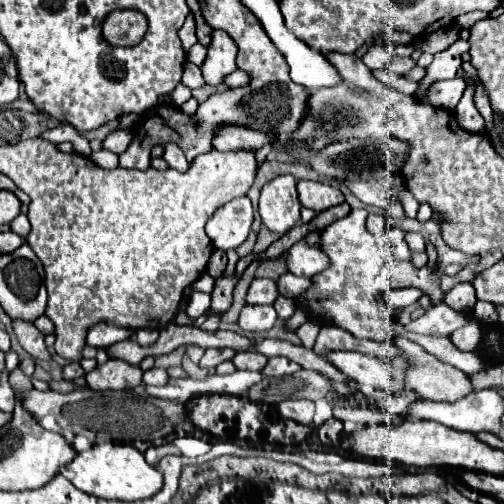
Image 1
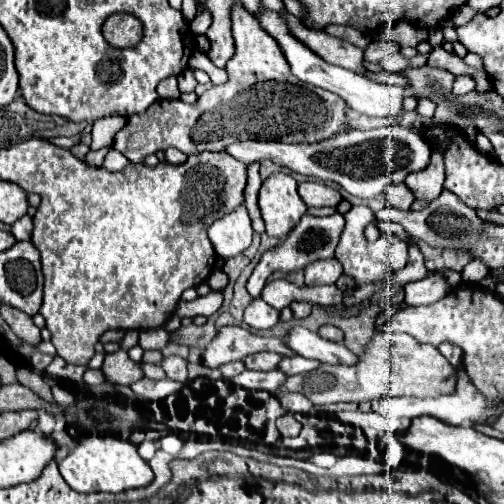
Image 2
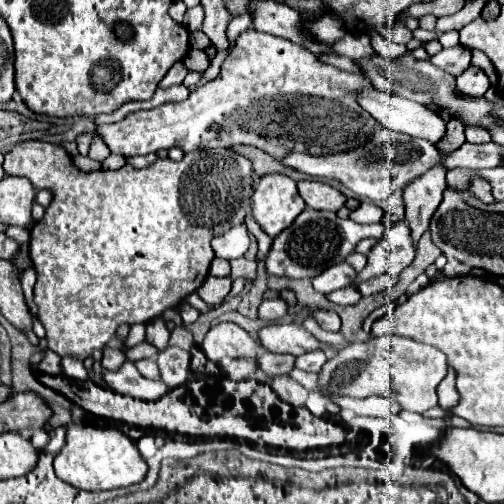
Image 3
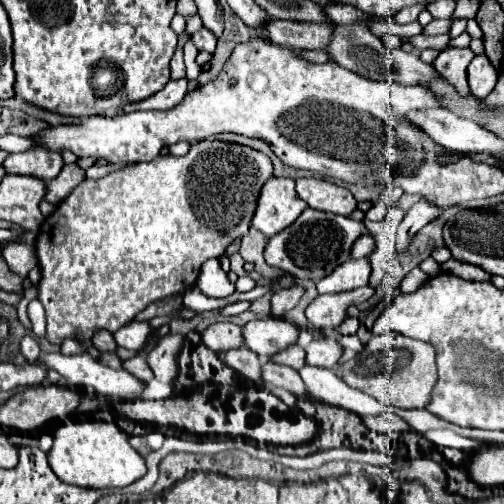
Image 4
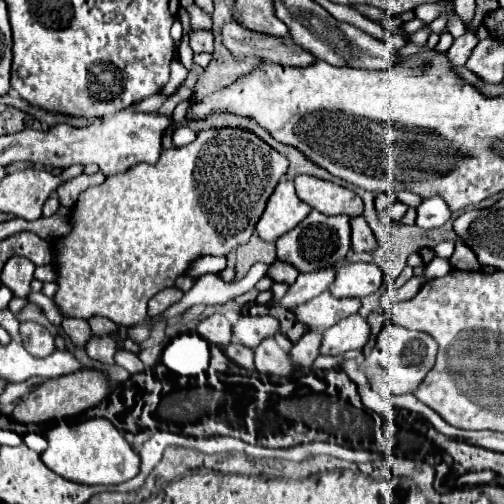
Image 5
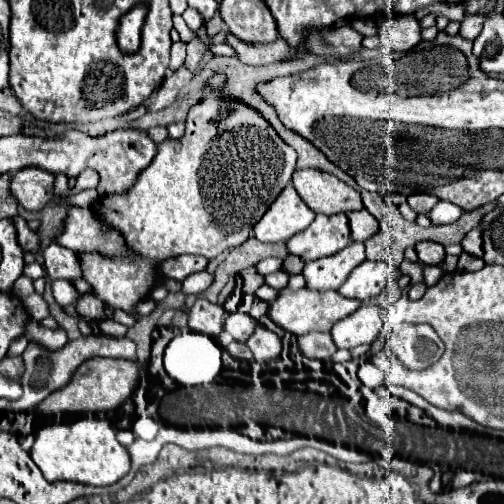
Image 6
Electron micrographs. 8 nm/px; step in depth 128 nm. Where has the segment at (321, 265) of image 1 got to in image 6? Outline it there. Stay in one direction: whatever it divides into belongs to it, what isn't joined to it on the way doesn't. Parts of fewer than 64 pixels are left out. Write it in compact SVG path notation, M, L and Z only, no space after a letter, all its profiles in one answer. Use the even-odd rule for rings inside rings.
M370 262L358 264L346 278L346 282L338 288L338 292L346 298L356 298L360 302L376 298L382 288L386 286L386 280L392 276L388 272L388 266L384 262Z

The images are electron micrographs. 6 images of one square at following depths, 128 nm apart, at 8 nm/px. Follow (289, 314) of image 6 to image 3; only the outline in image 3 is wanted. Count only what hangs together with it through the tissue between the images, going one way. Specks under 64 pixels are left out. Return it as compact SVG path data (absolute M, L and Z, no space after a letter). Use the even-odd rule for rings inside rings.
M380 274L380 276L374 276L370 280L361 282L358 291L362 296L372 296L372 294L390 290L398 282L398 278L400 278L398 274ZM318 312L316 322L320 324L320 328L324 328L328 332L338 332L340 330L340 318L334 312Z

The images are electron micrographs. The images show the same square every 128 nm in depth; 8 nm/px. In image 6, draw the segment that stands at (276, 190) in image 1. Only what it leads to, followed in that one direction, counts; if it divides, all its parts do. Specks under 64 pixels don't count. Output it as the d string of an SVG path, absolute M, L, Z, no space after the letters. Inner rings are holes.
M288 184L262 216L260 224L256 224L254 234L260 242L286 242L290 236L304 230L314 216L316 214L302 202L294 186Z

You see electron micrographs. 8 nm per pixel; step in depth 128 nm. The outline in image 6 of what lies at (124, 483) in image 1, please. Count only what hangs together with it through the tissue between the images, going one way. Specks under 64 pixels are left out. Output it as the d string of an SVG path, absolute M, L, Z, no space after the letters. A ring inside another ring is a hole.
M82 418L72 423L52 424L35 435L30 456L50 482L70 480L92 486L110 486L130 470L130 454L116 440L116 432L114 424L104 418Z

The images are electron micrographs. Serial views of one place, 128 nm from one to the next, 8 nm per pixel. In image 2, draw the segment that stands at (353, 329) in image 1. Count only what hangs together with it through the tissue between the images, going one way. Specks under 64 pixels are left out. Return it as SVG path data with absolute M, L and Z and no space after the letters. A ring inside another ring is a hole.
M352 206L352 210L344 214L344 220L346 224L340 234L340 242L336 246L336 260L342 264L344 274L354 278L356 286L372 282L388 282L394 270L374 262L366 253L368 240L364 236L364 228L368 222L376 220L374 212L368 206ZM432 270L426 278L407 283L404 286L405 303L412 306L428 305L438 302L450 292L448 282L442 272Z

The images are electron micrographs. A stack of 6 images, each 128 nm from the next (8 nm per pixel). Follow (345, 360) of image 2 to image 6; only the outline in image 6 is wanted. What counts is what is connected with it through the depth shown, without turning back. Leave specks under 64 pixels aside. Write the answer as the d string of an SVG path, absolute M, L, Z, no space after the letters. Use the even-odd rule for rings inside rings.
M232 312L232 314L226 314L226 320L224 320L224 330L238 342L246 342L252 332L256 330L258 322L248 316L248 314L240 314L240 312Z

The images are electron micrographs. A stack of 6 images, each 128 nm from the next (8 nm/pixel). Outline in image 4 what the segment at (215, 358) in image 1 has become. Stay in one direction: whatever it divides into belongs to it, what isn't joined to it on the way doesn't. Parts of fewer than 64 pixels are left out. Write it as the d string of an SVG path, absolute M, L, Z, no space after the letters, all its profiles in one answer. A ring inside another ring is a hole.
M230 322L212 324L208 330L202 332L202 342L206 348L210 348L216 354L240 348L240 346L244 346L242 328L236 324L230 324Z

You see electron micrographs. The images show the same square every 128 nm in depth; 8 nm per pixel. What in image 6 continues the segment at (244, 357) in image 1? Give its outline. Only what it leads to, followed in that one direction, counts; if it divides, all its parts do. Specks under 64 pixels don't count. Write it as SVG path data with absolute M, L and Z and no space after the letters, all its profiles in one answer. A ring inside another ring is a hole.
M308 332L308 334L300 336L298 346L306 358L314 358L314 360L322 360L322 362L330 360L332 354L336 352L336 346L332 344L330 334L324 334L324 332Z

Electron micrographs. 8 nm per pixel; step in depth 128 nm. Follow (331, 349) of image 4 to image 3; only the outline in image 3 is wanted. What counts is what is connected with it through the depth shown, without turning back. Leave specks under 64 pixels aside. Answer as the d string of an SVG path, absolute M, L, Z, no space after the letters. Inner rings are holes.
M316 350L316 352L306 352L304 356L296 358L294 366L300 368L300 370L306 370L306 372L320 372L320 368L324 366L326 360L328 360L326 354L320 352L320 350Z

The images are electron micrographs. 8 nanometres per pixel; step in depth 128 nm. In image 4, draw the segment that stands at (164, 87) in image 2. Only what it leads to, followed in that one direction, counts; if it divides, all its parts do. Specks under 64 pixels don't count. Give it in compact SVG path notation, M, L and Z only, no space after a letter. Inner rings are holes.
M180 34L180 42L178 42L176 54L174 54L174 58L172 58L172 74L170 74L172 80L184 78L184 74L186 74L186 66L184 66L184 60L182 60L182 46L184 46L186 40L188 40L188 36L186 36L186 34Z

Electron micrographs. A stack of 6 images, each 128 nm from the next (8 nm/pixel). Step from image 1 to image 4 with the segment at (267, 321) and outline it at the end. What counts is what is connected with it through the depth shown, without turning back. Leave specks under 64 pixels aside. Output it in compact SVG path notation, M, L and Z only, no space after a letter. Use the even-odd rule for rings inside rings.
M292 286L288 290L284 290L284 288L276 290L272 294L272 300L270 300L270 304L272 304L272 310L270 310L272 316L280 320L286 312L290 312L298 304L298 300L300 300L302 294L304 294L304 290L300 286Z

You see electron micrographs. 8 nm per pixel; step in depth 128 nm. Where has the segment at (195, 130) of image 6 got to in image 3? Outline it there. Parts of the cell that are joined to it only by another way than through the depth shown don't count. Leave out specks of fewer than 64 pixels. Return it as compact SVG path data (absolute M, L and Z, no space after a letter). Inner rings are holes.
M26 140L14 146L10 152L4 154L4 172L8 176L26 176L36 190L50 190L52 192L52 202L46 208L44 216L40 222L34 224L30 230L30 258L36 270L36 304L38 304L38 318L46 328L48 334L48 348L56 352L58 356L74 356L78 360L86 360L92 356L94 350L104 348L104 344L114 338L114 332L120 324L142 324L142 322L152 322L156 320L164 310L176 308L188 294L196 292L210 270L210 262L214 258L214 250L210 246L212 234L224 232L224 228L232 228L232 224L242 224L246 216L246 208L250 206L250 176L252 176L252 164L248 158L242 154L236 154L230 148L214 148L214 150L196 150L188 152L180 162L174 162L170 158L158 158L154 164L146 168L132 168L130 164L122 166L120 170L98 170L98 172L80 172L76 166L72 166L72 156L58 144L42 142L42 140Z

